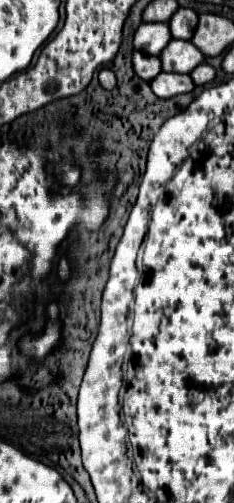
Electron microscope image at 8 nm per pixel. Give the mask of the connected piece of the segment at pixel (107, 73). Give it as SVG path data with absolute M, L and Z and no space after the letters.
M102 67L98 73L100 85L104 89L113 89L115 87L115 73L109 67Z

